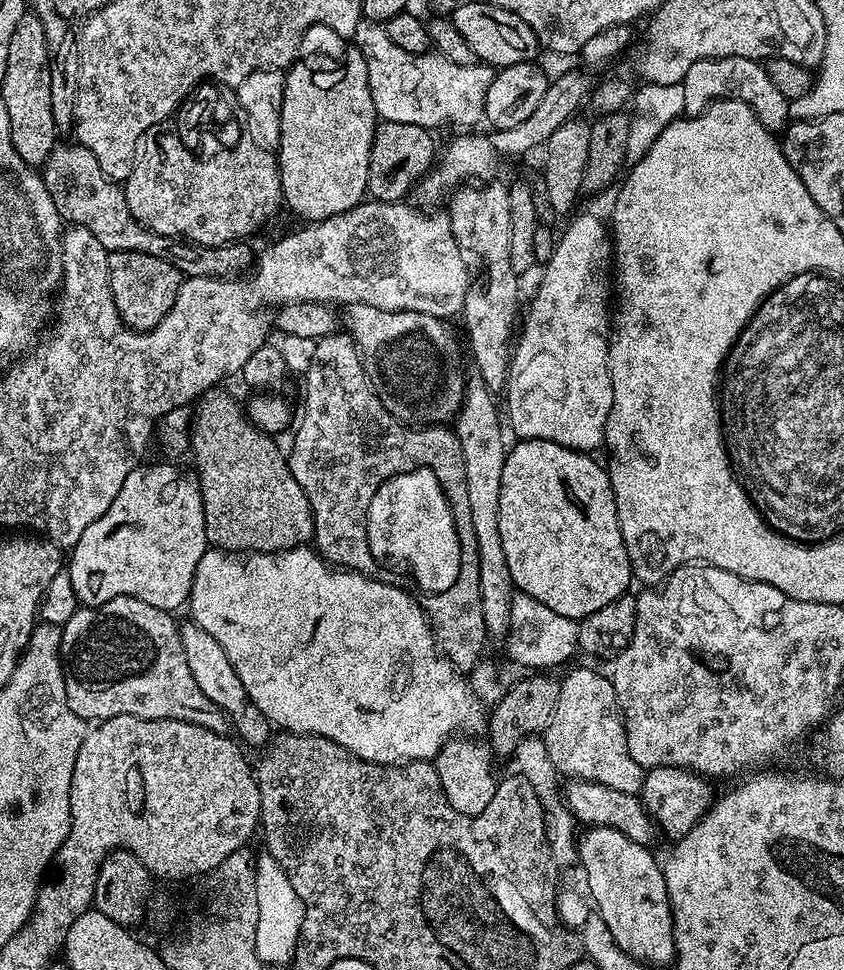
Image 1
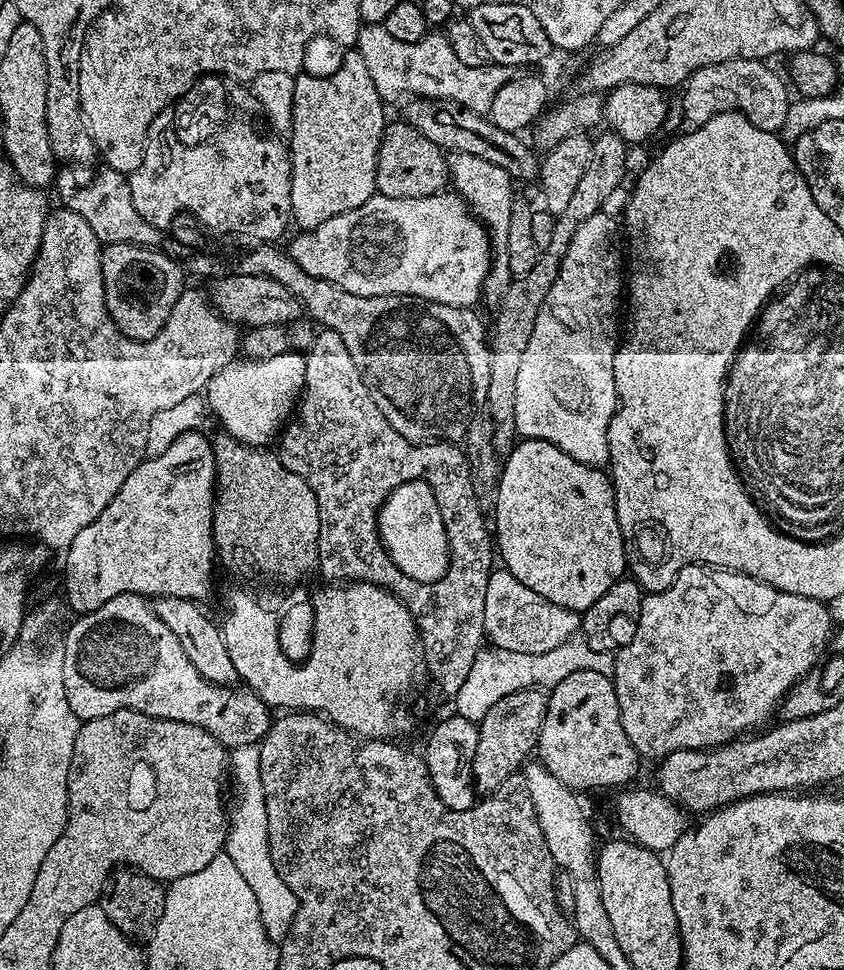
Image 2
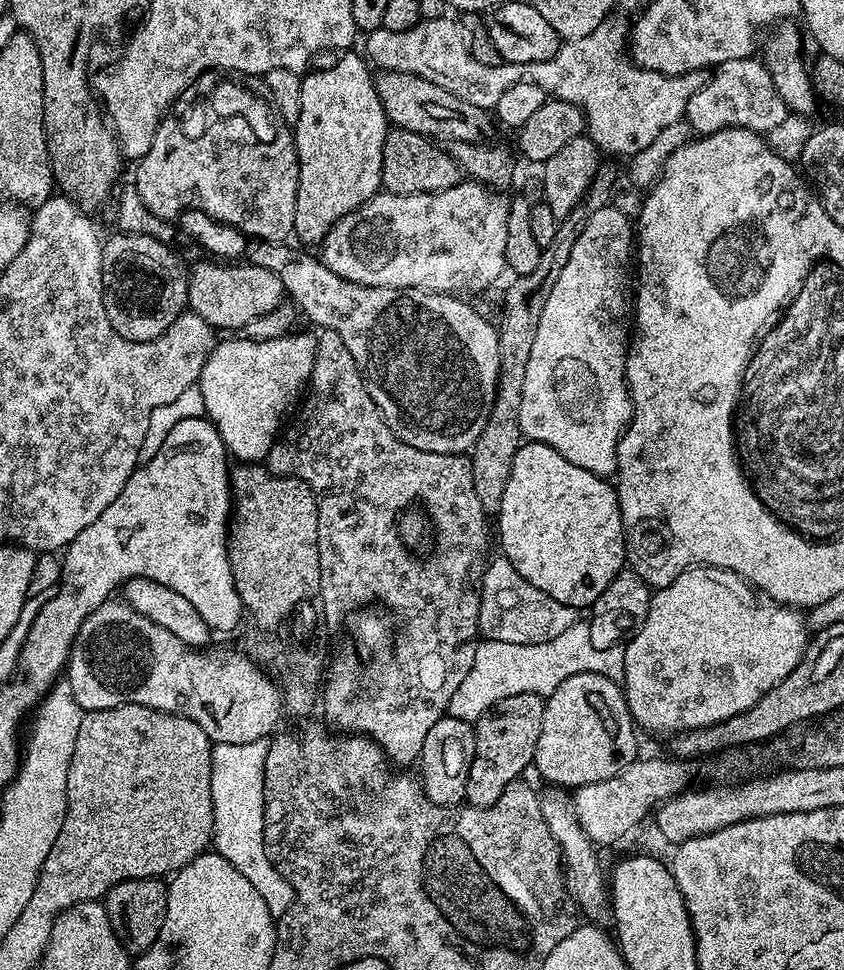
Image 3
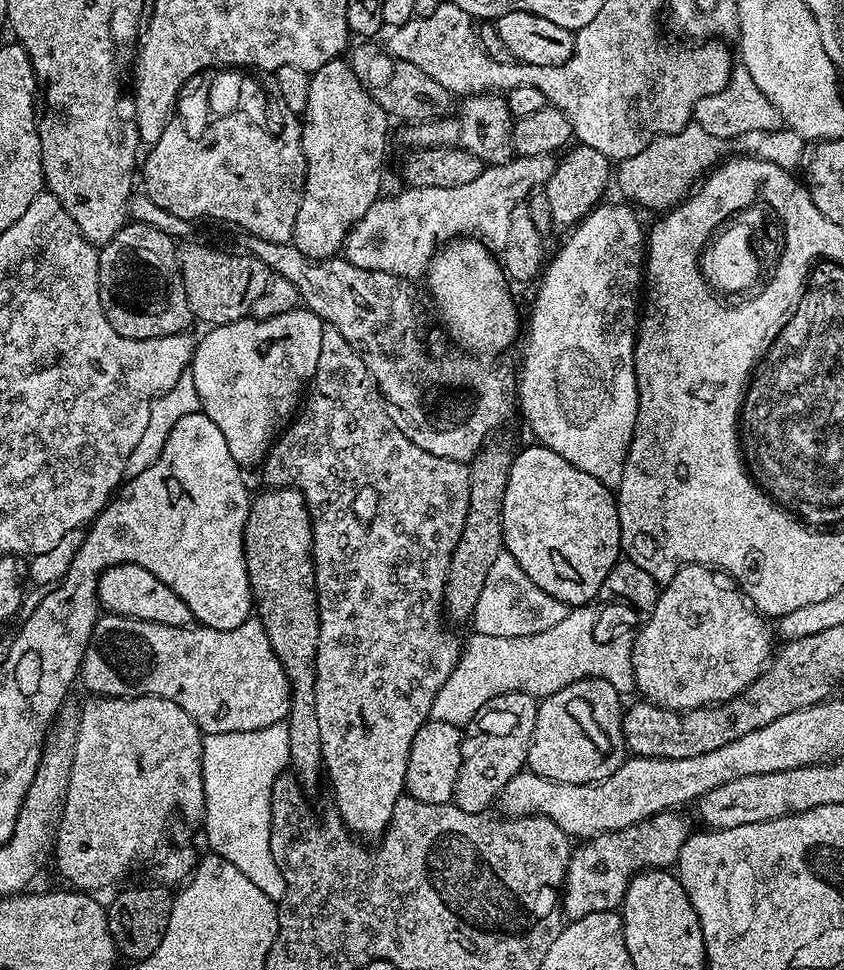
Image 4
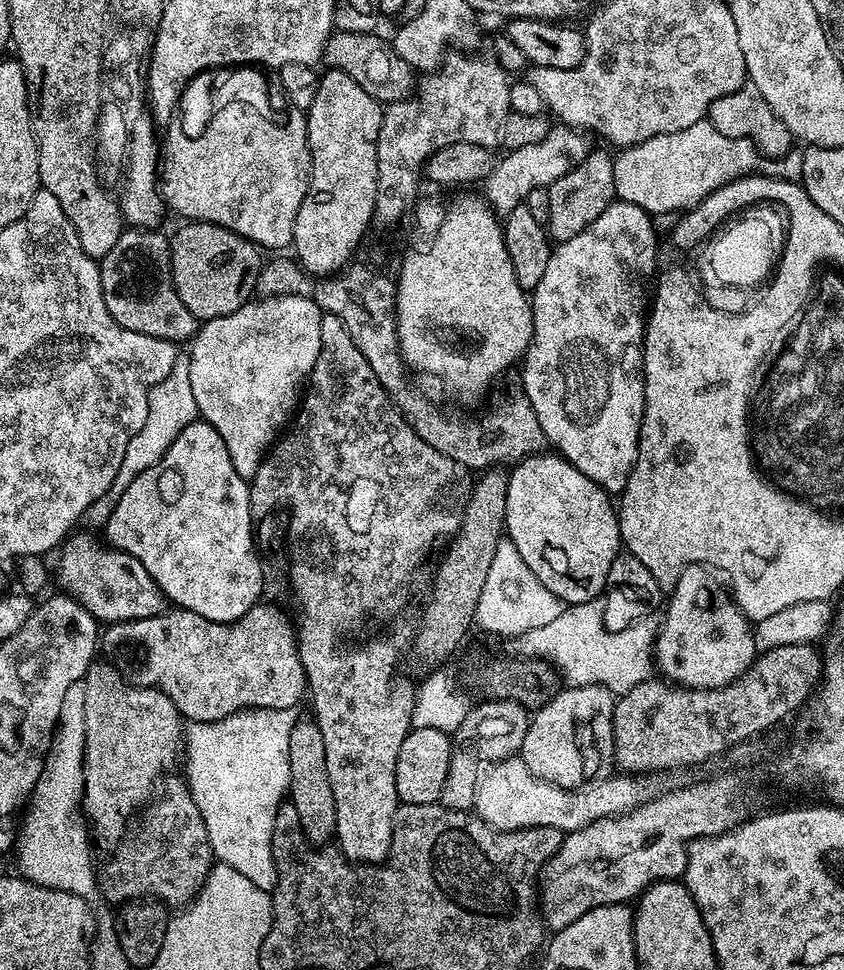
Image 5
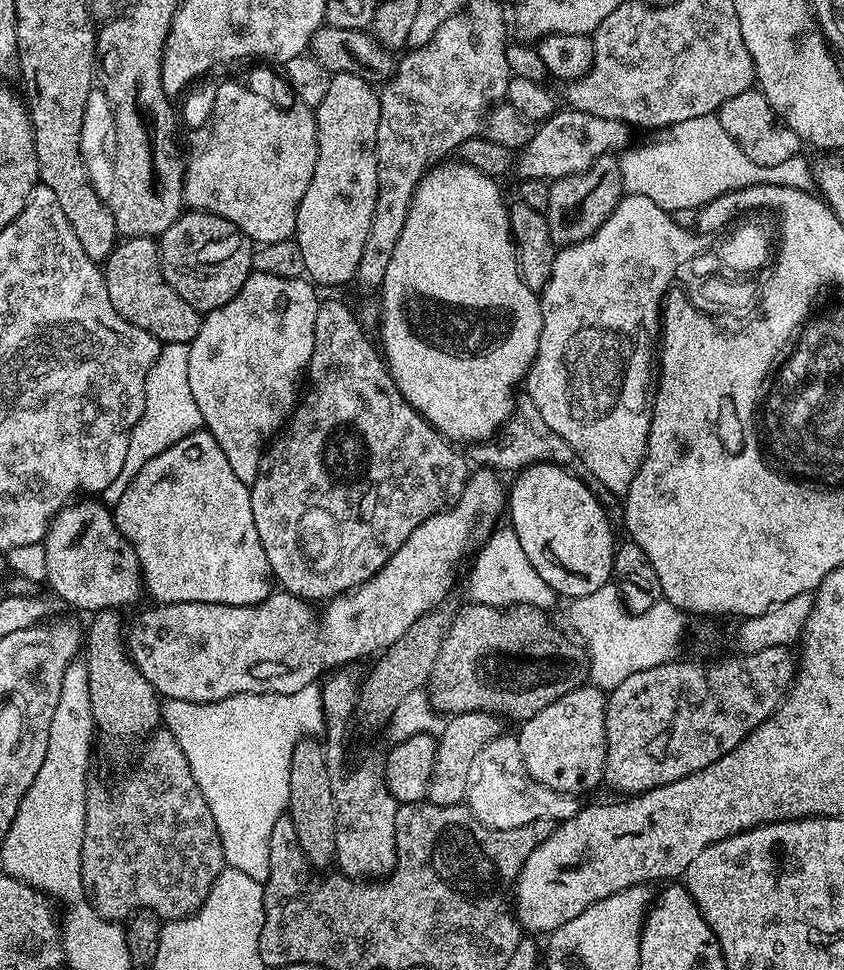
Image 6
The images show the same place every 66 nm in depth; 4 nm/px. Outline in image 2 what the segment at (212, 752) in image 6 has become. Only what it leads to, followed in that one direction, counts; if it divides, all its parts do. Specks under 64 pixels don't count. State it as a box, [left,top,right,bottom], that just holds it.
[224,745,300,942]

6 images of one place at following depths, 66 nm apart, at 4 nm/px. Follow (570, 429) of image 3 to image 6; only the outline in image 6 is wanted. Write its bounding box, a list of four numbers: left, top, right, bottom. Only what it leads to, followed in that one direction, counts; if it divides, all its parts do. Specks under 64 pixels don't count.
[526,192,701,494]

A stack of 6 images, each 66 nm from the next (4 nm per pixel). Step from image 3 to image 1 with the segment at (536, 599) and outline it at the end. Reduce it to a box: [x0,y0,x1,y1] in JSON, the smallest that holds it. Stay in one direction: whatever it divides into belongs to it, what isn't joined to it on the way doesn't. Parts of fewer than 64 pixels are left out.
[508,594,580,670]

